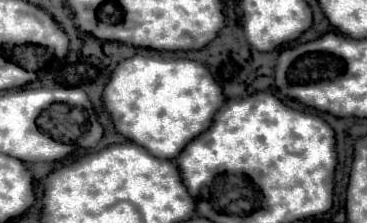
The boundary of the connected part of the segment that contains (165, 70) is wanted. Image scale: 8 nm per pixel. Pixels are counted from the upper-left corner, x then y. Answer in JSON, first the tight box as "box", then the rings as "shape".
{"box":[102,54,226,160],"shape":[[[136,54],[116,66],[102,100],[120,134],[148,148],[154,156],[174,160],[190,140],[208,130],[212,116],[220,110],[226,96],[212,72],[196,60],[166,60]]]}

